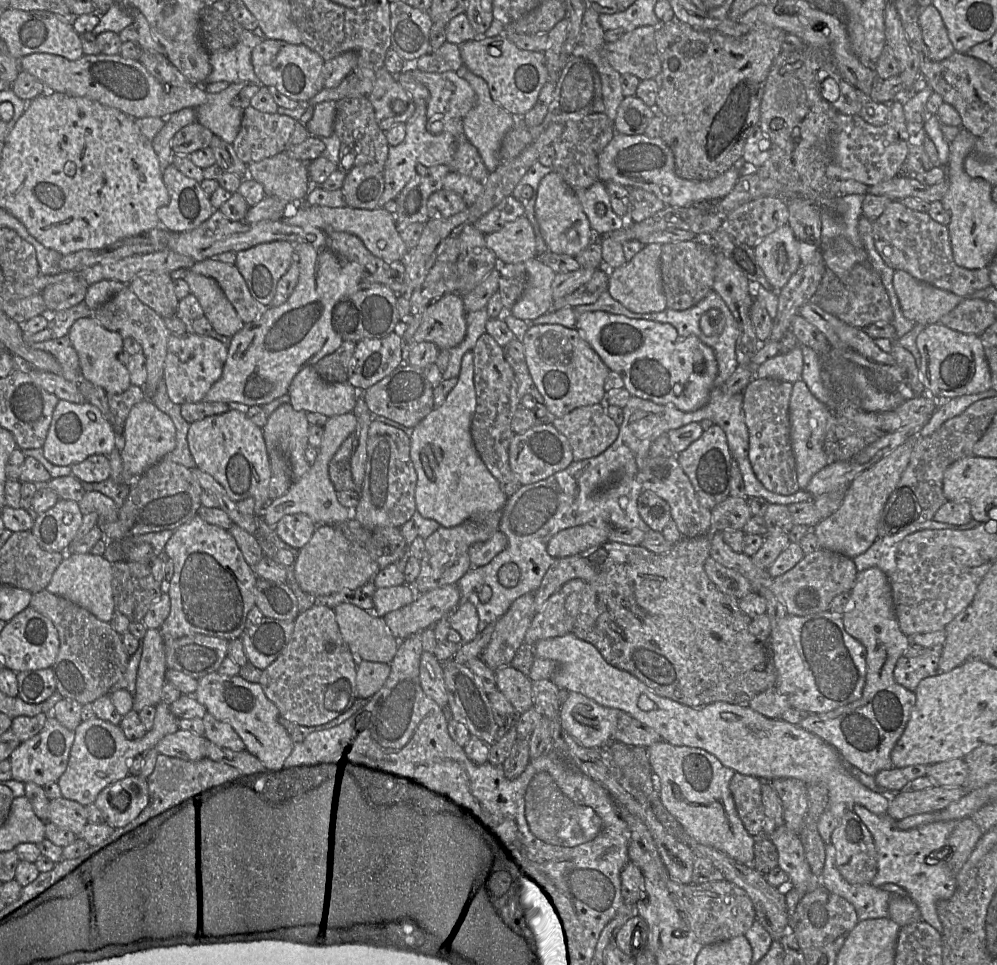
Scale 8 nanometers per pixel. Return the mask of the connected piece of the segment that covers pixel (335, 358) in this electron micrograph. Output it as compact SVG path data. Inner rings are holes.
M343 341L333 353L321 358L314 366L319 376L330 383L348 381L348 365L357 342Z

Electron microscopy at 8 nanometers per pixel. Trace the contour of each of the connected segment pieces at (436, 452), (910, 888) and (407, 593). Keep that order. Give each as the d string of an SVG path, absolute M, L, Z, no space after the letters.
M467 351L462 358L456 386L450 391L440 407L434 408L413 428L409 437L410 458L417 474L416 509L424 518L435 520L443 527L455 527L477 513L501 511L508 498L501 490L497 479L486 467L473 443L471 422L476 405L474 358L473 352Z
M855 805L853 812L860 817L874 840L878 871L871 884L877 888L888 883L902 887L918 906L922 921L941 934L943 928L936 904L951 898L957 887L957 874L953 874L947 862L941 862L941 858L951 852L950 849L946 852L945 848L958 820L921 825L904 831L896 827L896 820L888 814L877 815L861 805Z
M410 584L377 588L372 596L374 614L383 617L387 613L406 606L417 599L421 592Z

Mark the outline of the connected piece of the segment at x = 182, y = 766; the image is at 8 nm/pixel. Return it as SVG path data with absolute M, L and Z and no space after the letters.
M159 754L153 772L147 778L149 790L148 805L137 818L128 823L126 826L122 827L122 829L114 829L113 834L102 844L114 841L120 835L144 823L148 819L166 811L179 801L192 795L201 793L214 785L220 784L241 774L242 773L237 768L222 762L213 761L207 757L197 761L187 761L180 758Z

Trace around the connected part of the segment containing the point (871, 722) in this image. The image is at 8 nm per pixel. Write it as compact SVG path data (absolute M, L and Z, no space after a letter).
M871 567L857 572L850 595L851 605L842 614L842 619L846 632L858 640L866 649L867 670L862 695L858 700L830 712L809 714L800 722L799 726L830 744L845 763L857 767L865 774L875 776L882 770L894 768L890 754L903 734L911 710L915 705L915 692L911 692L898 684L893 677L898 658L903 656L911 642L910 638L900 630L893 605L890 579L882 570L877 567Z

